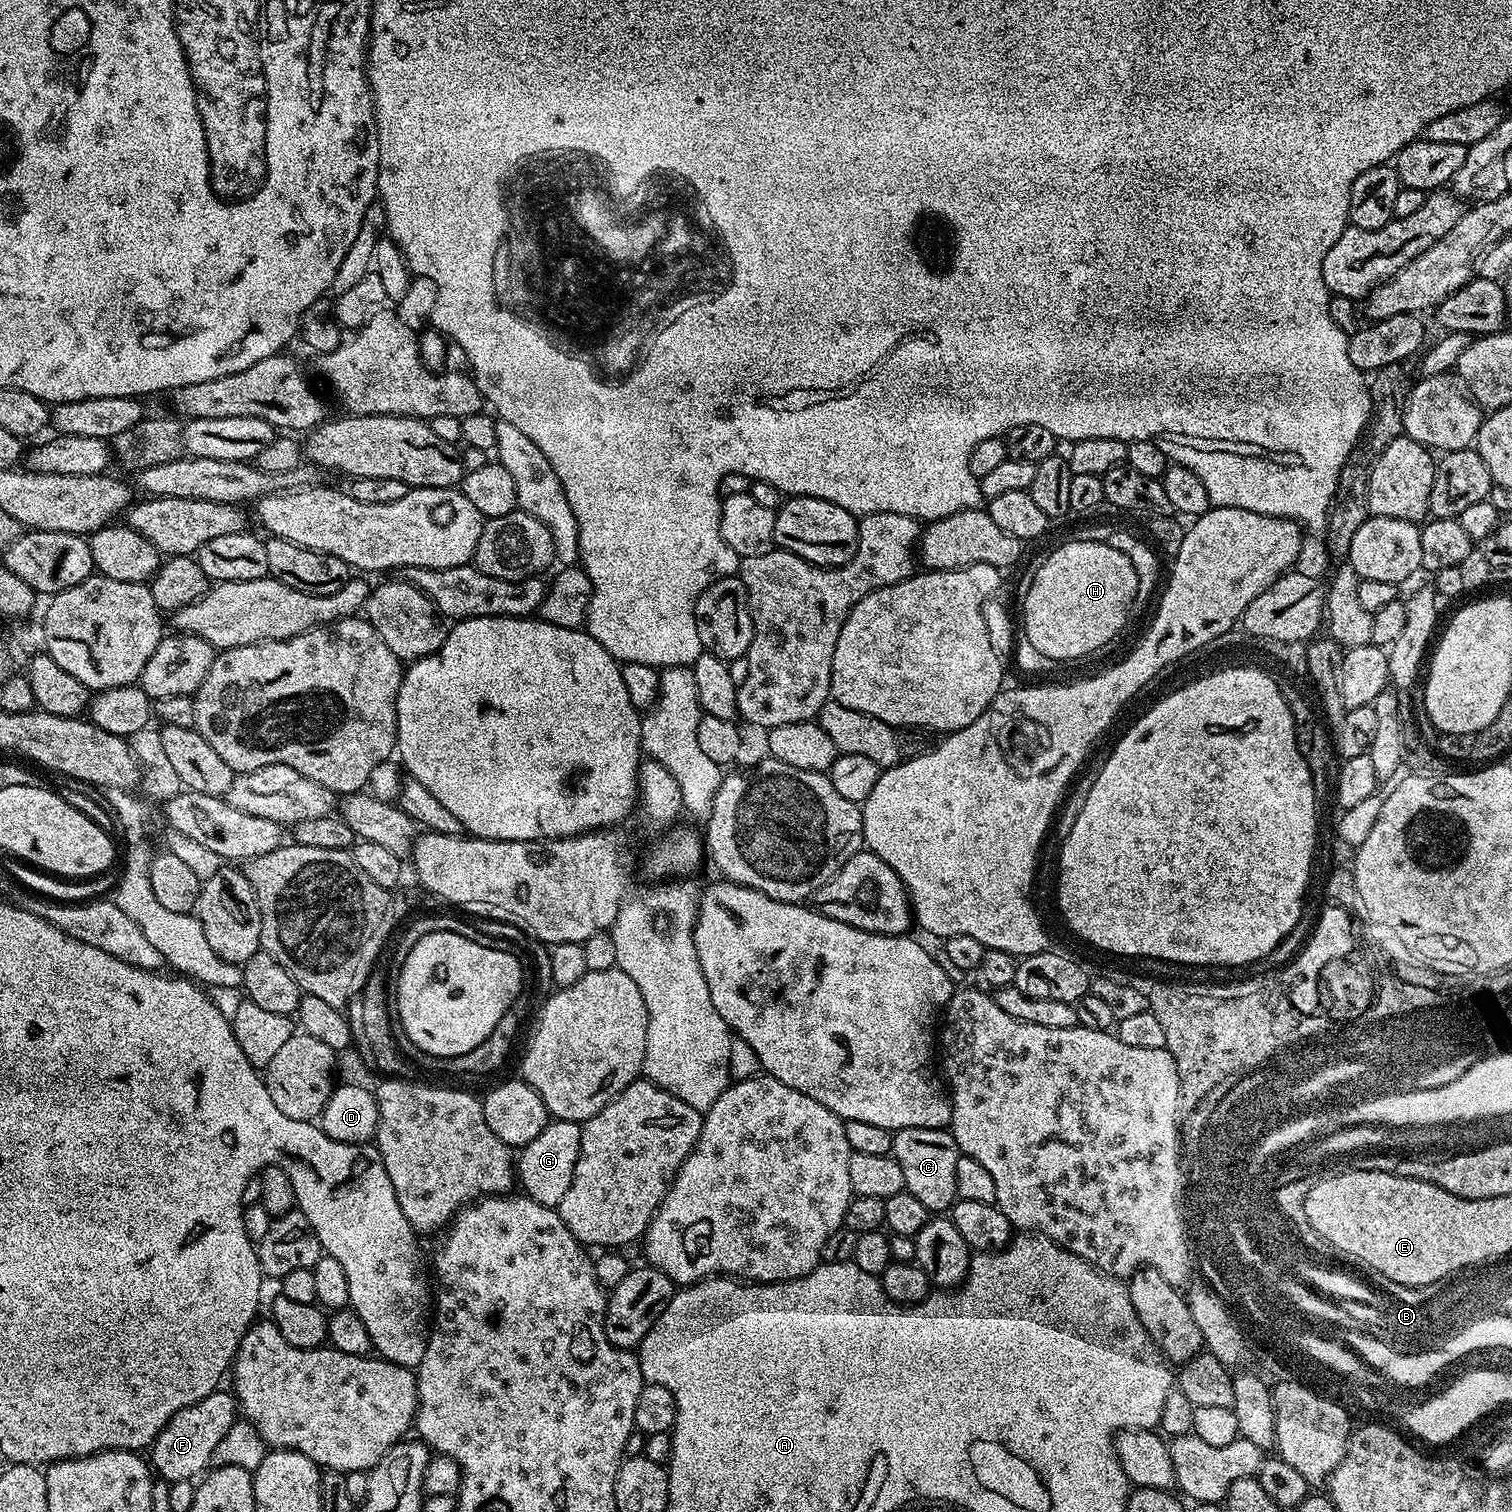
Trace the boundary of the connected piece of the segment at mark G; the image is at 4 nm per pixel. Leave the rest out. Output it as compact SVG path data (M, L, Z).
M553 1119L534 1138L534 1142L525 1144L519 1149L514 1168L518 1173L518 1184L523 1195L529 1196L547 1208L559 1209L562 1198L566 1198L566 1190L570 1190L570 1182L574 1178L574 1166L578 1162L582 1134L581 1125L575 1120Z

